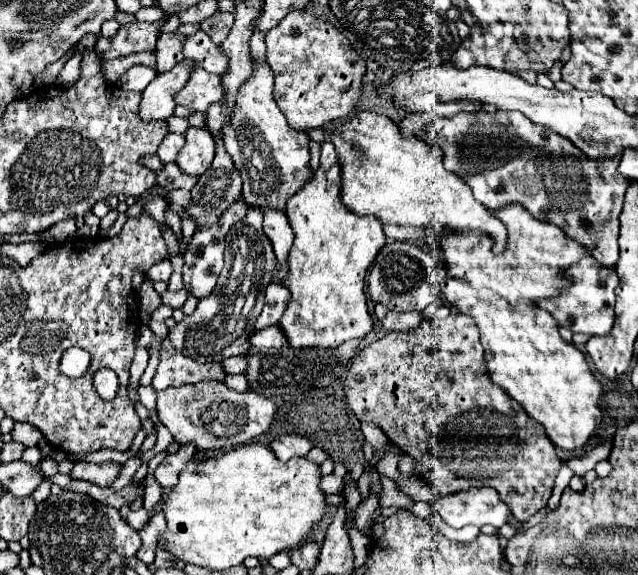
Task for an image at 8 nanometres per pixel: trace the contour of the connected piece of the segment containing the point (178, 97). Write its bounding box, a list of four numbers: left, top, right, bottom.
[175,68,225,112]

